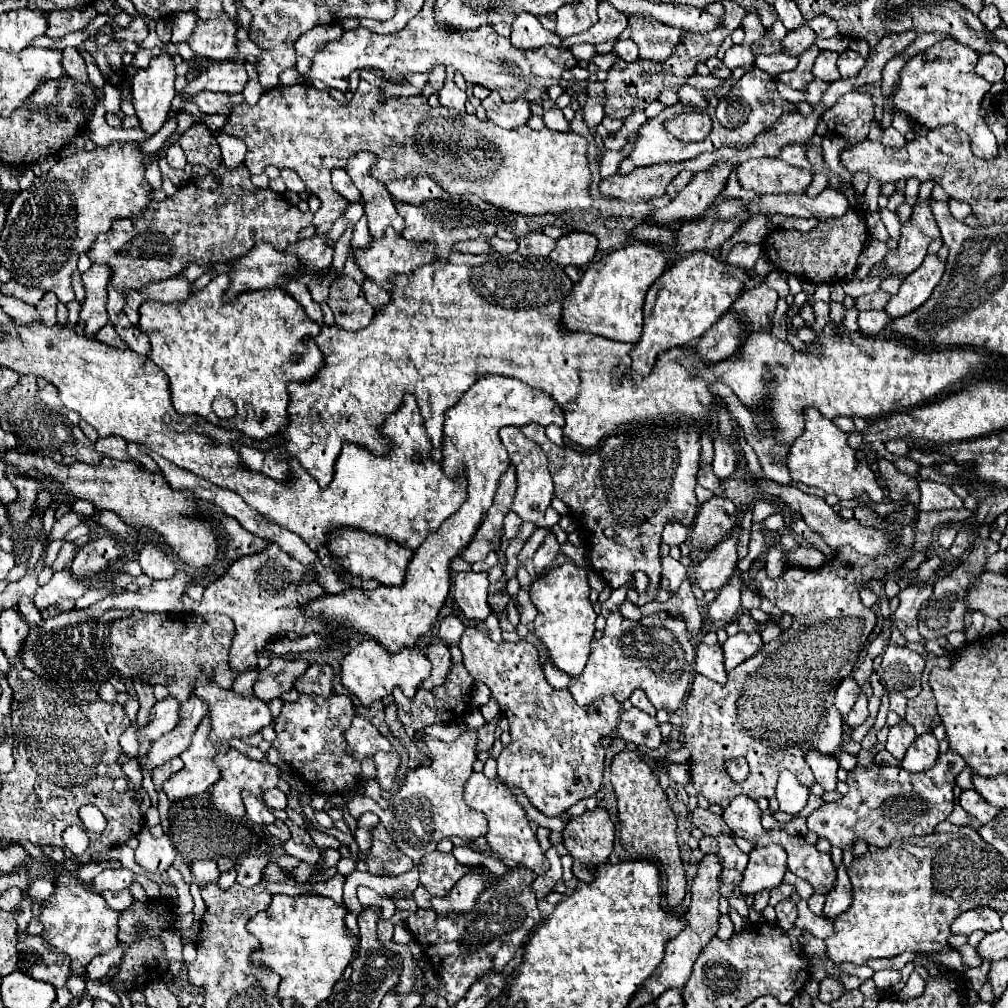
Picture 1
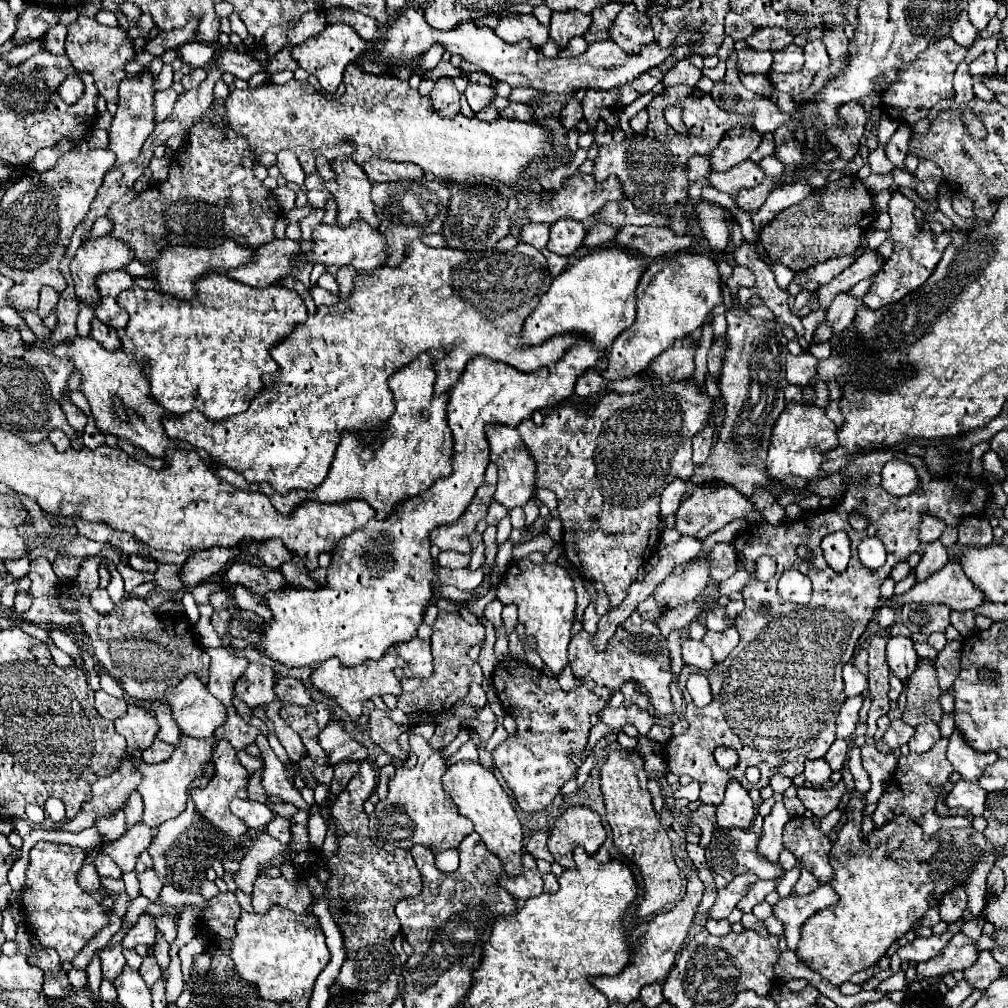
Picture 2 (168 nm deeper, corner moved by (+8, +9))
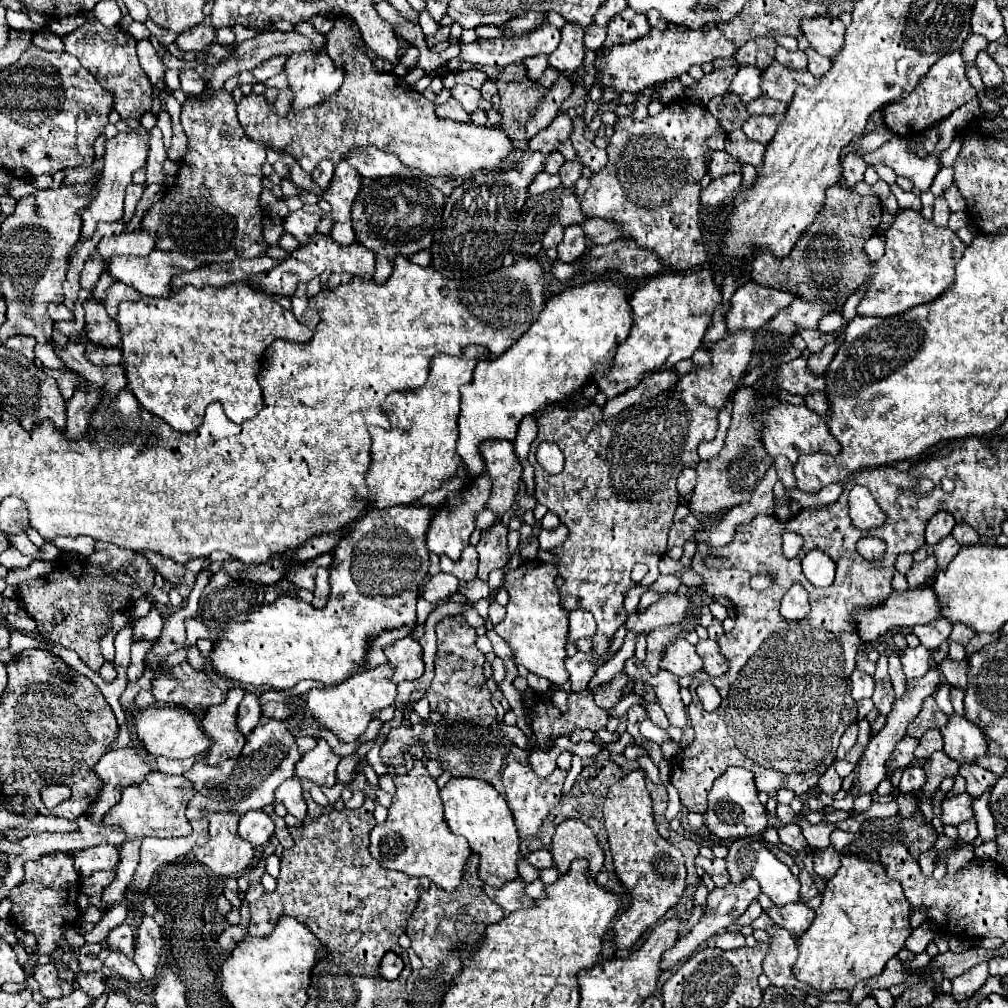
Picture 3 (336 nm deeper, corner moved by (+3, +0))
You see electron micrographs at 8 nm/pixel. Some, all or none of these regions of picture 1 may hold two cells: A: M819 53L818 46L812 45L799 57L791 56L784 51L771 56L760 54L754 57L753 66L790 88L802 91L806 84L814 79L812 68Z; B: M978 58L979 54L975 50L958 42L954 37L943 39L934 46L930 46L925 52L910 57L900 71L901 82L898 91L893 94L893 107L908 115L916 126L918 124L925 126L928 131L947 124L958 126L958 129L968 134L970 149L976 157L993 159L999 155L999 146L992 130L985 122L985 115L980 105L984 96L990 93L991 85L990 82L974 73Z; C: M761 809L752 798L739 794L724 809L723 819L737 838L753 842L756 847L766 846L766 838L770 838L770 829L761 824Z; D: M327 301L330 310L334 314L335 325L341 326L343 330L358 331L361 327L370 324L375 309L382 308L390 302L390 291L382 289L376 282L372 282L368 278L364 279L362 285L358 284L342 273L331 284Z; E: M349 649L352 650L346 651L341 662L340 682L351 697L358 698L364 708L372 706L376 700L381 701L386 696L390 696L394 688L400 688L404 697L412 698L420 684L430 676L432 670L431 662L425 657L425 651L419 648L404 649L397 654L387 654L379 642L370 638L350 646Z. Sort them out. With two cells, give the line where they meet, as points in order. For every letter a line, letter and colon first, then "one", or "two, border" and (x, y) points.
A: two, border (798, 57), (793, 68), (783, 71), (777, 79)
B: one
C: one
D: two, border (361, 285), (363, 297), (375, 308)
E: one

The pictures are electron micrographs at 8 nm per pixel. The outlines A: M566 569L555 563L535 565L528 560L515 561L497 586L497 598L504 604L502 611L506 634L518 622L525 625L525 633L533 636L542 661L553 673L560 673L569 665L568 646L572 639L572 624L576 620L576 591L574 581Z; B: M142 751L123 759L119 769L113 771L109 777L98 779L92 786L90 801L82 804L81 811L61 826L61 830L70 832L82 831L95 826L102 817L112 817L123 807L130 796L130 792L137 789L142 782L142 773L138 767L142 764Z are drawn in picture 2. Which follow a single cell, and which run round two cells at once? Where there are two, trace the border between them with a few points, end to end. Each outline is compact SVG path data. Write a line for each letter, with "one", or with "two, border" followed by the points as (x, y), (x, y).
A: two, border (504, 606), (507, 603), (514, 604), (517, 607), (517, 619), (519, 621)
B: one

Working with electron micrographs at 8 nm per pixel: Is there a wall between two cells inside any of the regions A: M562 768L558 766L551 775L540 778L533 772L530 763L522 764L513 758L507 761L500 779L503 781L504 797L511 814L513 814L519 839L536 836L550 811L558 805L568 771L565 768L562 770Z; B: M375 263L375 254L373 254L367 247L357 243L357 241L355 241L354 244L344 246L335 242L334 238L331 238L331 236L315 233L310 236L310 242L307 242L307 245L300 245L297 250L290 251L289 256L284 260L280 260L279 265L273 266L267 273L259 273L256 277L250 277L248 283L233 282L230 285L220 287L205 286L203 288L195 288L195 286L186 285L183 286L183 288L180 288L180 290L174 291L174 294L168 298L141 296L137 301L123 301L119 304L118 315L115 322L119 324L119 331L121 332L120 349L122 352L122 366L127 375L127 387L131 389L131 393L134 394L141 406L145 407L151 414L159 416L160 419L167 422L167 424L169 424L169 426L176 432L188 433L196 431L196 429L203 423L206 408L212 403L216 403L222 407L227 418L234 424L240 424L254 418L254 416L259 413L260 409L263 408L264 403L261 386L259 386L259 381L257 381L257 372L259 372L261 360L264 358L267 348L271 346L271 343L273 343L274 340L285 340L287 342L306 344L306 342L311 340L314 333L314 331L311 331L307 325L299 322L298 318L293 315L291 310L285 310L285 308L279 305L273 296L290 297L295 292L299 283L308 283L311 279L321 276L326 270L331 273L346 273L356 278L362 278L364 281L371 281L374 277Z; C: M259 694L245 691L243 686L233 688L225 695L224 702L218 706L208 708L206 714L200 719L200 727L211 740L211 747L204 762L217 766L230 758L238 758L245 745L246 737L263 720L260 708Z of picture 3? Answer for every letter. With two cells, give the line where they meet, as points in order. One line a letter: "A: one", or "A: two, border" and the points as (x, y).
A: one
B: two, border (248, 282), (252, 287), (273, 295)
C: two, border (246, 691), (237, 706), (235, 721), (237, 728), (245, 737)

